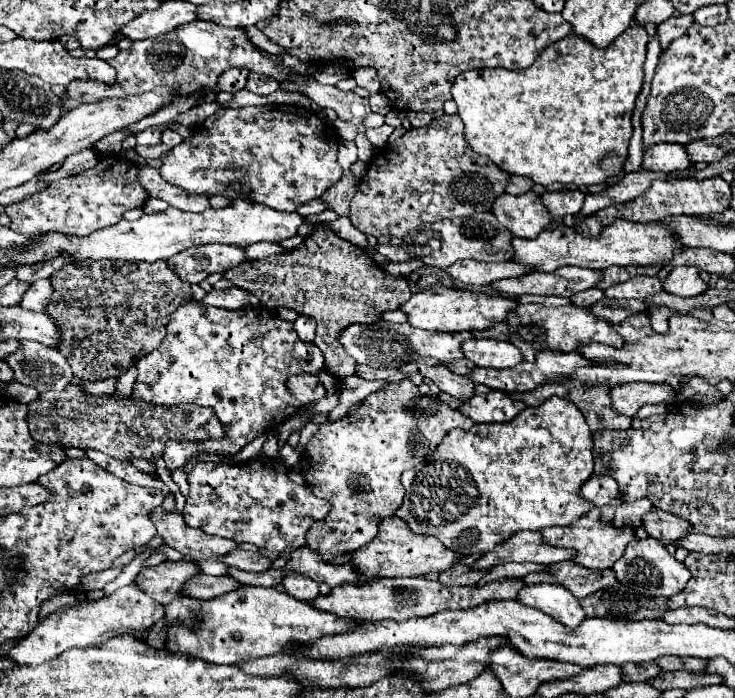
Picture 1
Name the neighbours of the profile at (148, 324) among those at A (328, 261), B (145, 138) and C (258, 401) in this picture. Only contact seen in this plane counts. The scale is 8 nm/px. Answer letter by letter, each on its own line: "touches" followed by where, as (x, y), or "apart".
A: apart
B: apart
C: touches (164, 331)

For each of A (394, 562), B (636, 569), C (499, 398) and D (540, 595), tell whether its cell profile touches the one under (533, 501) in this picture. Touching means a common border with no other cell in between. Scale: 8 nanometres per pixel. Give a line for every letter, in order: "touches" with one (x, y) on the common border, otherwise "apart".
A: touches (428, 535)
B: apart
C: touches (501, 422)
D: apart

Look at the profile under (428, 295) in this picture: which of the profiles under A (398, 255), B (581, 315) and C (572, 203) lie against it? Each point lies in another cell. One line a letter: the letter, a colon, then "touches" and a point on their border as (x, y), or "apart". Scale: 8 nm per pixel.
A: apart
B: touches (510, 313)
C: apart

